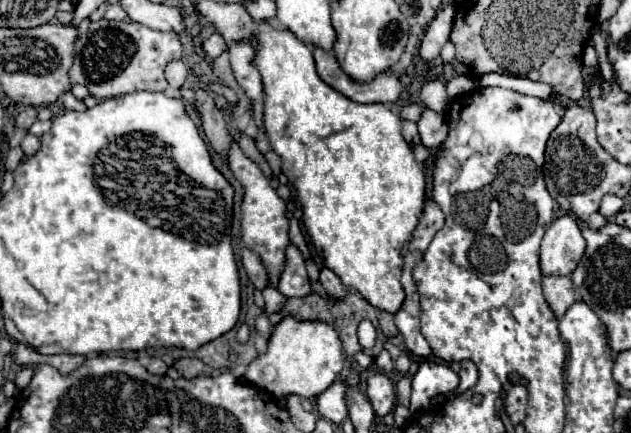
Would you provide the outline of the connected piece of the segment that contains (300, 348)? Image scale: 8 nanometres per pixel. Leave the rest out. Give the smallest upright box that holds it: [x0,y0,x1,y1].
[244,314,342,398]

